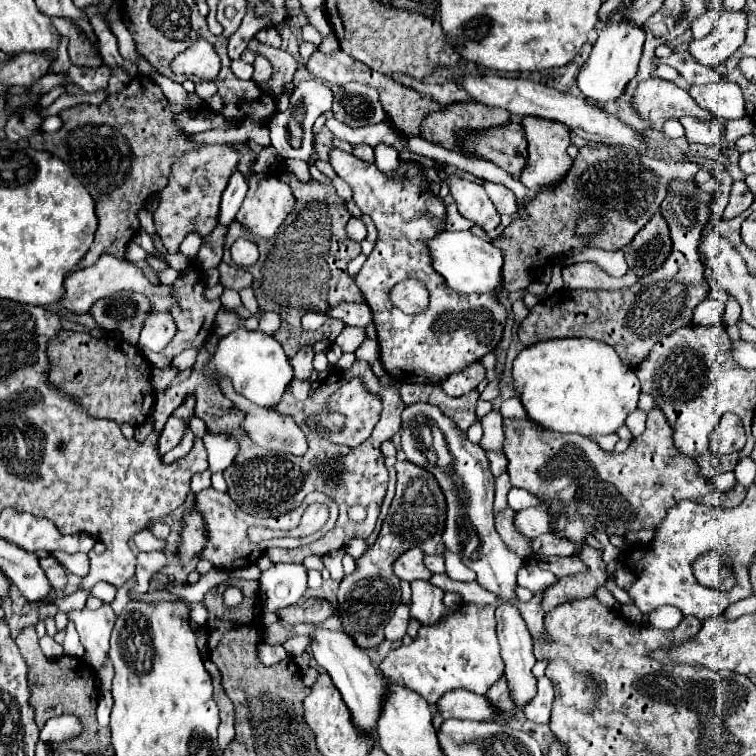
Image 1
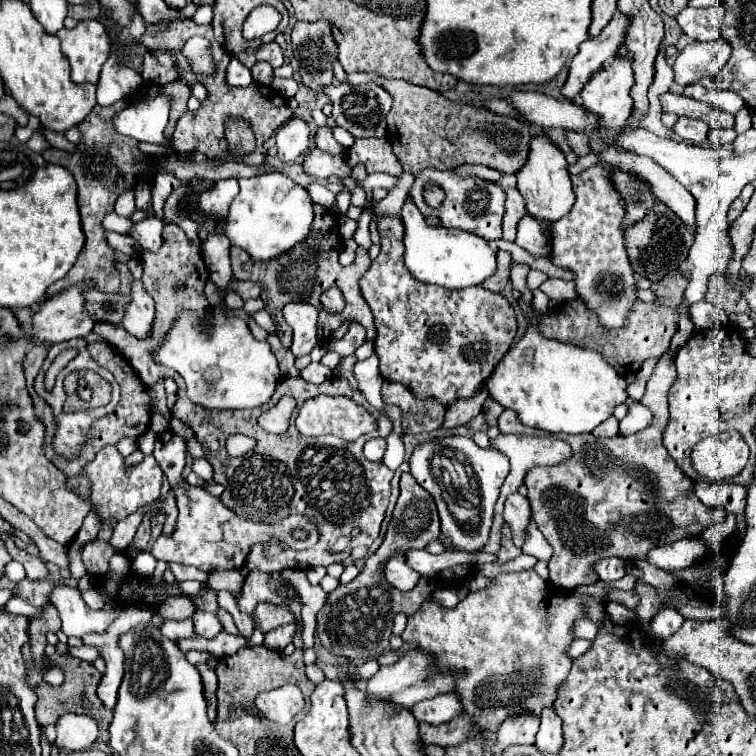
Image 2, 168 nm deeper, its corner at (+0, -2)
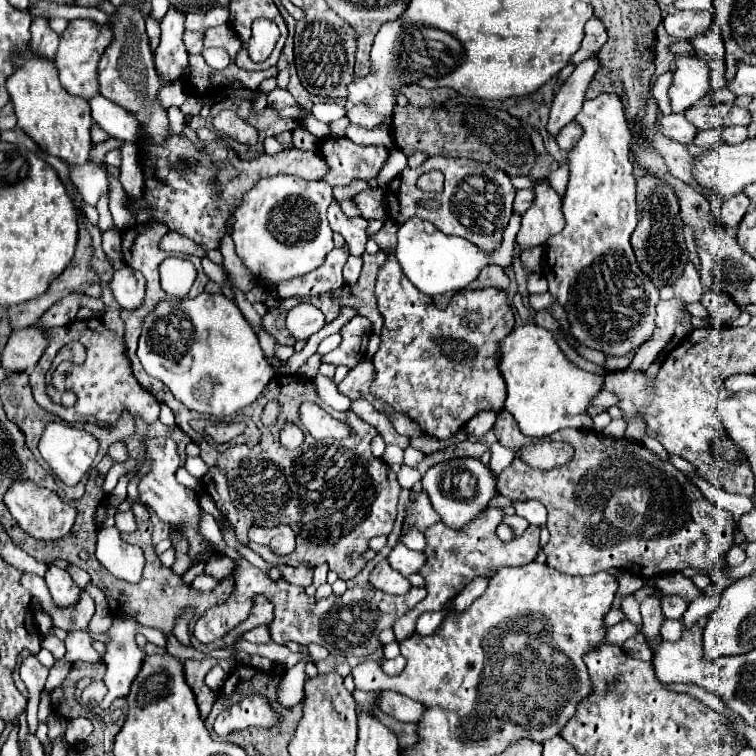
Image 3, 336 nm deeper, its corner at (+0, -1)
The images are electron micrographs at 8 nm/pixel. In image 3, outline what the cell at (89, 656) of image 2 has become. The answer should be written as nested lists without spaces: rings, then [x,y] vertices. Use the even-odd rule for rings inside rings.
[[[48,633],[48,635],[42,637],[42,647],[48,649],[48,651],[54,655],[54,659],[60,659],[62,653],[66,651],[66,649],[64,649],[64,643],[62,643],[54,633]]]

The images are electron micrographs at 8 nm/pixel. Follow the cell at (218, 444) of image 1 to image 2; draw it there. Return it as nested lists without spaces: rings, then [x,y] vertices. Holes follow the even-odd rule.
[[[206,458],[194,460],[192,470],[194,470],[194,472],[200,476],[200,478],[204,478],[206,482],[208,482],[208,480],[212,480],[212,476],[214,476],[214,468],[212,468],[212,464],[210,464]]]

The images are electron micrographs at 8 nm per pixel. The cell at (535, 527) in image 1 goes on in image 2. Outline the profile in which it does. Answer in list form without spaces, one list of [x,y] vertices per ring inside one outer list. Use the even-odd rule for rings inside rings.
[[[512,494],[504,504],[504,522],[512,528],[512,538],[516,540],[518,548],[522,548],[528,538],[530,520],[532,520],[532,512],[528,498],[520,494]]]

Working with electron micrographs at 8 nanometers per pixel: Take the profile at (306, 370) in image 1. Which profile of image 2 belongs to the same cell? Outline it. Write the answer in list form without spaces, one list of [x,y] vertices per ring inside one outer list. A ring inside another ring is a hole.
[[[307,301],[290,302],[284,306],[282,310],[286,322],[292,326],[294,330],[294,342],[292,342],[292,354],[296,358],[306,356],[312,352],[312,348],[316,346],[316,318],[318,318],[318,310]]]

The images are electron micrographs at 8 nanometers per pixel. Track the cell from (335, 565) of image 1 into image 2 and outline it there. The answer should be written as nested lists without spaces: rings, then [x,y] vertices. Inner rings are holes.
[[[282,570],[282,572],[288,576],[288,580],[294,580],[298,584],[298,592],[300,592],[300,600],[302,600],[302,620],[304,620],[302,650],[308,650],[314,646],[316,614],[326,604],[330,594],[324,592],[320,586],[312,586],[304,572],[298,572],[298,570]]]

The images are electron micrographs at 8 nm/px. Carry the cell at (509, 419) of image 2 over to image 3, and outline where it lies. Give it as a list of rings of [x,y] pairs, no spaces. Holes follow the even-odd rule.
[[[502,411],[498,415],[494,423],[494,433],[500,445],[516,453],[514,461],[502,471],[497,481],[498,492],[512,501],[538,499],[548,509],[550,541],[544,547],[544,553],[548,557],[550,567],[568,575],[592,575],[608,569],[620,569],[620,571],[624,569],[634,575],[640,573],[642,577],[654,577],[658,573],[684,571],[692,567],[706,571],[712,583],[720,585],[720,591],[724,591],[728,585],[736,581],[730,577],[728,573],[730,567],[724,561],[732,545],[732,531],[734,531],[732,515],[726,509],[710,505],[706,497],[698,491],[698,487],[690,483],[682,471],[678,471],[668,461],[660,461],[658,455],[648,451],[644,445],[626,439],[612,439],[596,431],[580,431],[580,429],[558,431],[550,437],[544,437],[542,441],[566,441],[572,445],[574,457],[570,463],[562,467],[542,471],[522,463],[520,449],[528,445],[528,437],[520,433],[516,421],[508,411]]]

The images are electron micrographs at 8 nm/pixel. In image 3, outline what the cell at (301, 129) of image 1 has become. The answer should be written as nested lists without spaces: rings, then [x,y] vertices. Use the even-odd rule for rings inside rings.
[[[278,175],[262,179],[244,195],[242,205],[236,209],[236,225],[234,225],[234,245],[236,253],[242,259],[242,263],[252,271],[260,287],[278,285],[282,281],[290,281],[294,277],[306,275],[314,269],[318,269],[326,255],[334,249],[332,243],[332,229],[326,219],[326,209],[332,203],[332,189],[316,189],[314,181],[304,181],[300,177],[292,175]]]

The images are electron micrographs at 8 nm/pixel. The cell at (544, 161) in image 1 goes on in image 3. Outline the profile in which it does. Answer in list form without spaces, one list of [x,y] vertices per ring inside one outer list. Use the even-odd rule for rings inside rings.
[[[548,181],[534,187],[536,199],[532,207],[522,215],[522,227],[516,235],[520,253],[532,247],[542,247],[546,241],[564,229],[562,199],[550,187]]]

